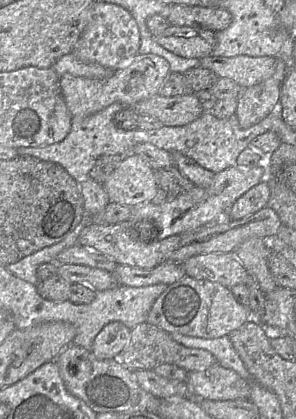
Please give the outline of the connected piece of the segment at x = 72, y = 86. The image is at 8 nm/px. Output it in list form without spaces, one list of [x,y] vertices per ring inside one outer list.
[[[138,54],[125,66],[115,69],[108,78],[89,79],[71,74],[60,77],[60,89],[72,117],[90,116],[113,103],[132,107],[139,101],[159,94],[159,90],[171,73],[168,61],[154,54]]]

